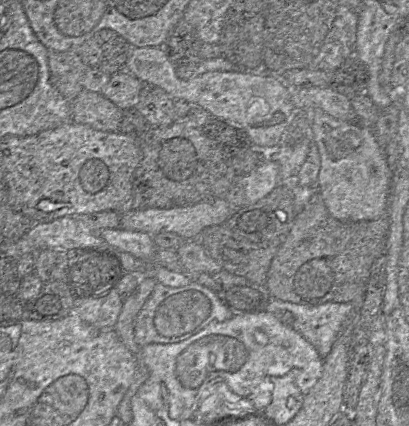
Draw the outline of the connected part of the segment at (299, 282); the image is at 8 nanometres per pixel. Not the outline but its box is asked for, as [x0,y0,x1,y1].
[266,193,388,312]

